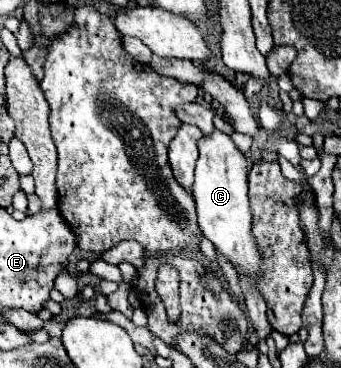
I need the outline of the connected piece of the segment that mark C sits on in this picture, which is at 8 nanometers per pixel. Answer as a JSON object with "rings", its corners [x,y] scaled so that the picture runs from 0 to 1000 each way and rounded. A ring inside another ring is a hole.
{"rings":[[[628,351],[616,367],[592,367],[581,383],[587,427],[569,470],[569,546],[581,573],[581,611],[592,633],[628,660],[628,671],[674,704],[686,726],[727,747],[751,780],[751,747],[762,747],[768,693],[739,644],[739,579],[727,557],[727,443],[692,405],[674,367]]]}

